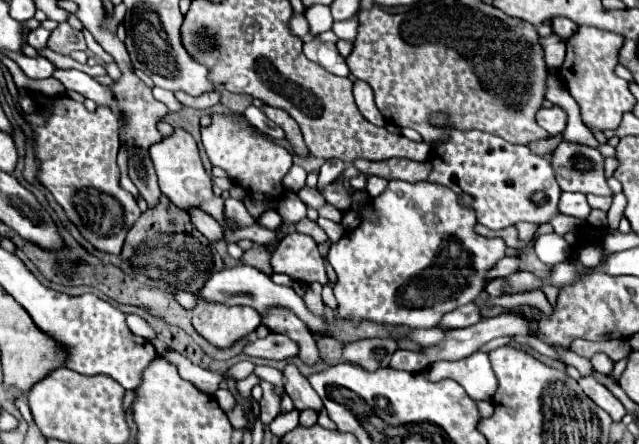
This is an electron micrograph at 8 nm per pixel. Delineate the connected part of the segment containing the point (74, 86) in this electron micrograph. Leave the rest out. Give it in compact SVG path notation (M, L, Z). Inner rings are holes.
M56 70L54 78L60 80L66 90L76 90L84 98L90 98L96 104L102 104L106 108L112 108L114 96L112 96L110 88L98 84L94 78L86 76L84 72L78 72L78 70Z

